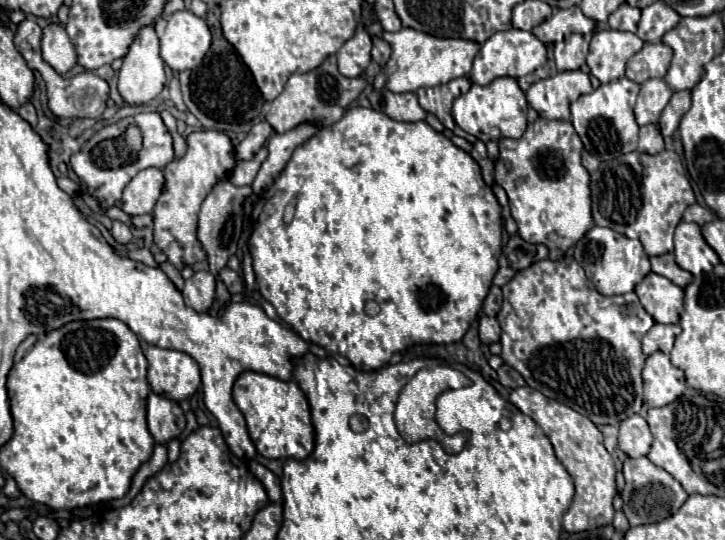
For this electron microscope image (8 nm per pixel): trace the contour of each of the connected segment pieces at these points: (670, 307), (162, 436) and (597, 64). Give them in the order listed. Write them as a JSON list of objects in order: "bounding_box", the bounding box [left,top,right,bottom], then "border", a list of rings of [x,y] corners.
[{"bounding_box":[634,272,684,324],"border":[[[650,272],[634,290],[644,310],[660,324],[678,324],[684,290],[668,278]]]},{"bounding_box":[148,392,186,446],"border":[[[150,392],[148,396],[148,430],[156,444],[168,446],[170,440],[180,438],[186,428],[186,418],[182,408],[164,396]]]},{"bounding_box":[588,30,642,84],"border":[[[598,30],[590,40],[588,68],[602,84],[614,82],[624,76],[626,60],[642,48],[642,40],[632,32]]]}]

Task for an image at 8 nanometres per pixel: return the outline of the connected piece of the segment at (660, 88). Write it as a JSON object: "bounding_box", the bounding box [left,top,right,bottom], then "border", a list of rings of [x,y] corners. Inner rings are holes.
{"bounding_box":[634,78,672,126],"border":[[[652,78],[648,82],[642,82],[640,94],[638,94],[638,100],[636,100],[636,106],[634,106],[636,122],[640,126],[656,124],[658,118],[660,118],[660,112],[668,104],[670,96],[672,96],[672,90],[668,88],[668,84],[664,80]]]}

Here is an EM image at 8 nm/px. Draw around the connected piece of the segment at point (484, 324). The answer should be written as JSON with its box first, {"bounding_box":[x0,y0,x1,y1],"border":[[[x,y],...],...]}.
{"bounding_box":[480,316,500,344],"border":[[[482,316],[480,318],[480,340],[486,342],[486,344],[492,344],[492,342],[498,342],[500,340],[500,324],[496,320],[496,316]]]}

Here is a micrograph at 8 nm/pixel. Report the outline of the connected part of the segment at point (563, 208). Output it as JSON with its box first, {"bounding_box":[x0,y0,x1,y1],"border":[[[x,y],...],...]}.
{"bounding_box":[496,118,590,250],"border":[[[538,118],[518,140],[500,138],[496,182],[506,190],[518,234],[530,244],[568,250],[590,228],[590,176],[580,162],[582,142],[570,122]]]}

